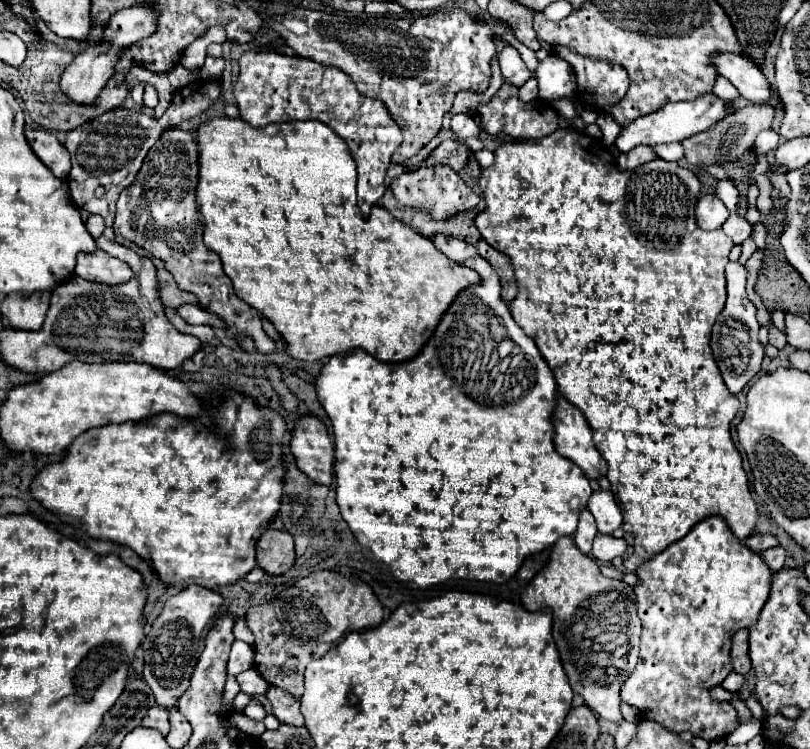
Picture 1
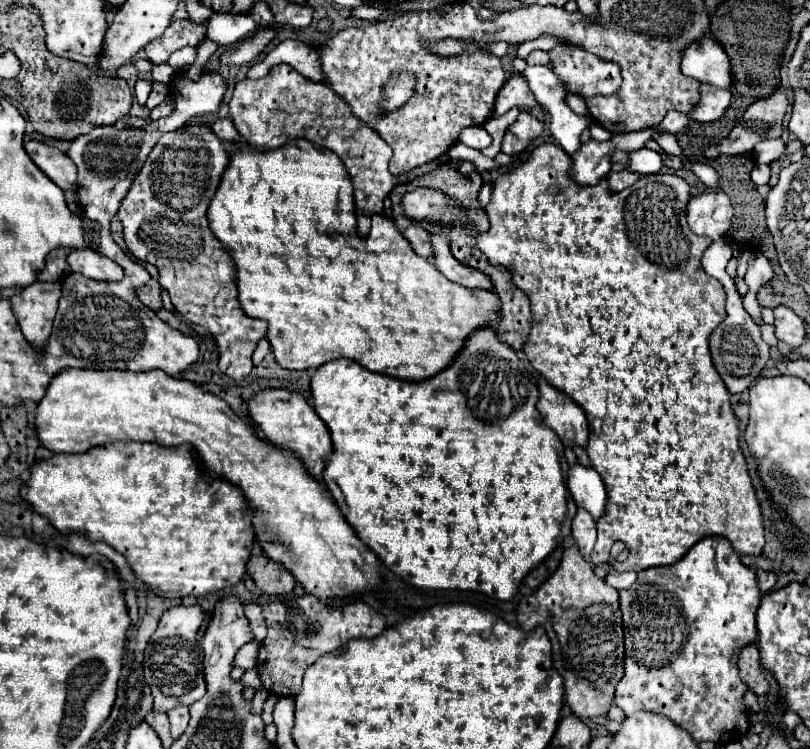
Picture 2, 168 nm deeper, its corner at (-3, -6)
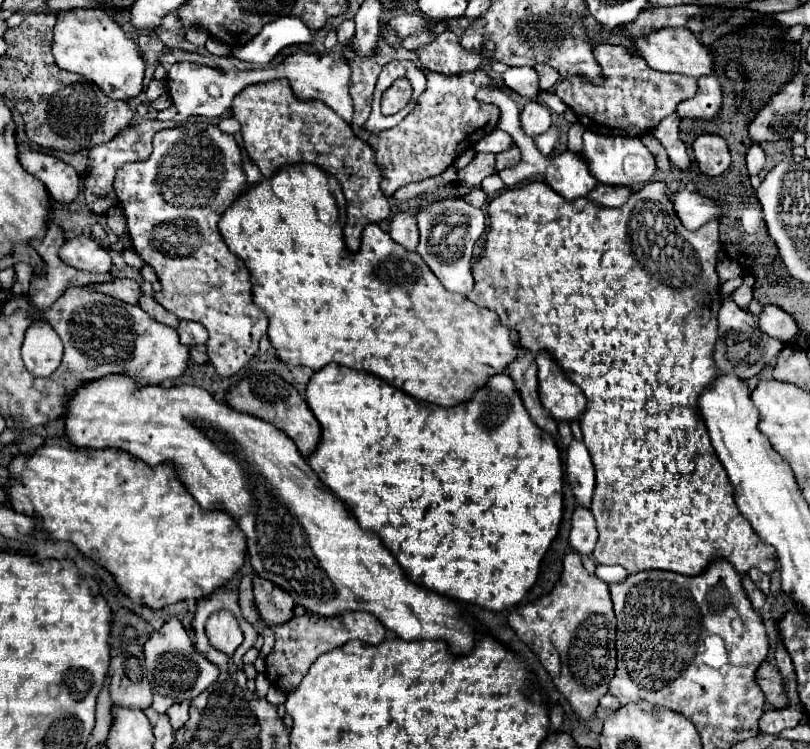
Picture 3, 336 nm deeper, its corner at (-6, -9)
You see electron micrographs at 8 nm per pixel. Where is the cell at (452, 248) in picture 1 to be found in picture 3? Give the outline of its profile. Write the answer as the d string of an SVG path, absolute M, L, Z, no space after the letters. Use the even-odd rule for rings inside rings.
M398 214L398 216L394 216L392 224L390 224L390 236L400 246L404 246L406 250L414 252L416 246L418 246L418 240L420 240L416 218L412 214Z

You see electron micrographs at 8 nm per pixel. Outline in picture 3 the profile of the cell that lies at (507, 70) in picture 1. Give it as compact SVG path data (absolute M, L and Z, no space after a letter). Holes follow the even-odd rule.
M534 100L528 102L520 114L520 122L522 122L522 130L528 136L546 132L546 106Z

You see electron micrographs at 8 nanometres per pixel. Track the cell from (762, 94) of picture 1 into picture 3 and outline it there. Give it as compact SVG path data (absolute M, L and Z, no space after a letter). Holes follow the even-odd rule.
M660 28L654 34L640 36L634 40L636 52L646 58L648 66L660 72L676 72L688 78L702 78L714 74L714 54L708 46L700 44L688 28Z

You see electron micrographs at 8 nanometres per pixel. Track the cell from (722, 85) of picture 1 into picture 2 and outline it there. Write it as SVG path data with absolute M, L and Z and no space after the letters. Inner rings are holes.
M701 83L701 99L693 111L689 111L689 119L699 121L699 123L711 123L717 121L725 109L729 107L731 101L731 91L729 89L717 89Z

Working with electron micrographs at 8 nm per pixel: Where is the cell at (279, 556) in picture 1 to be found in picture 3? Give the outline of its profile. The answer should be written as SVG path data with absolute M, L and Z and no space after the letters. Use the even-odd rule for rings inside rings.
M254 574L254 598L262 620L270 626L286 622L294 614L292 596L286 590L282 590L278 584L264 580L258 574Z

